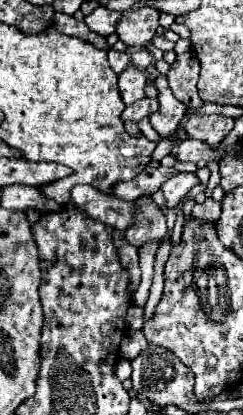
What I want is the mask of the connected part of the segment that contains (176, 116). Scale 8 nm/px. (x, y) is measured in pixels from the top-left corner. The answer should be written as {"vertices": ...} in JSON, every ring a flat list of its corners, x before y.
{"vertices":[[157,76,155,78,155,88,159,92,159,112,157,114,151,114,151,126,159,132,161,138,173,134,183,118,183,114,187,112,187,108,173,96,169,84,167,84,167,78,165,76]]}

